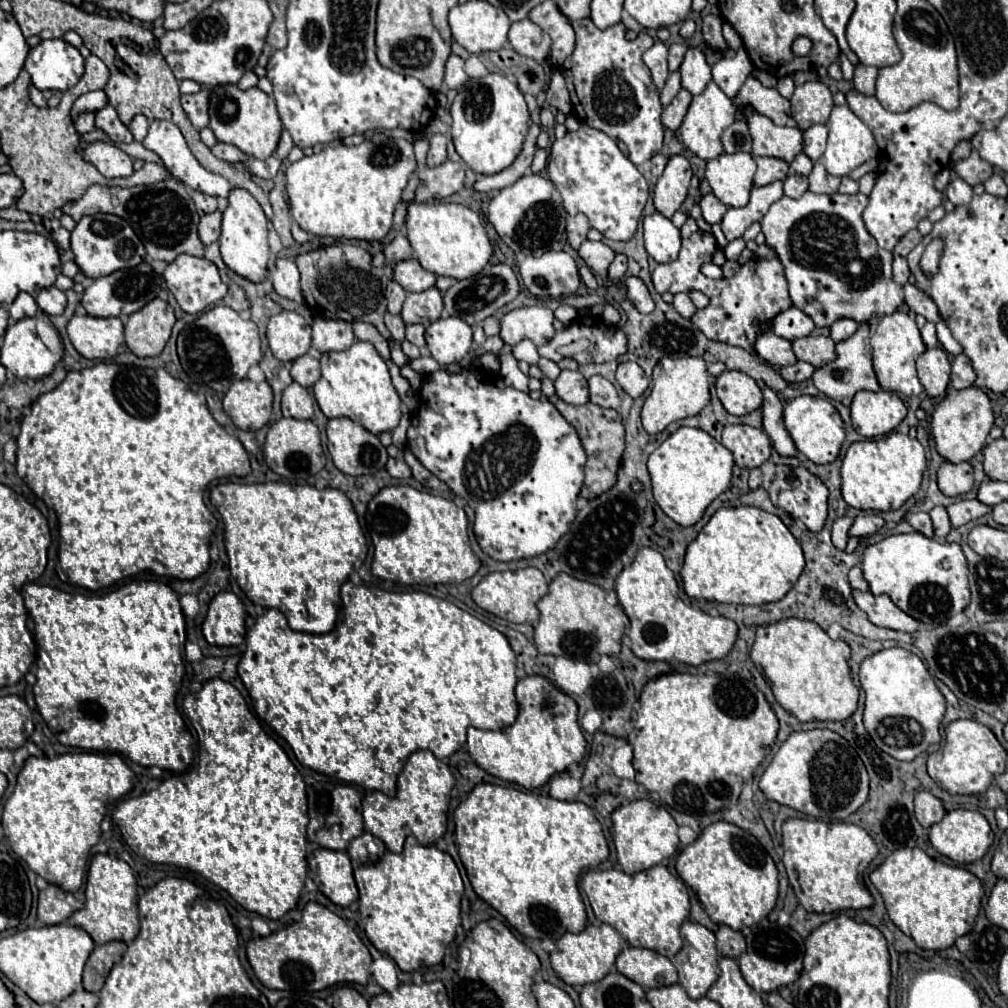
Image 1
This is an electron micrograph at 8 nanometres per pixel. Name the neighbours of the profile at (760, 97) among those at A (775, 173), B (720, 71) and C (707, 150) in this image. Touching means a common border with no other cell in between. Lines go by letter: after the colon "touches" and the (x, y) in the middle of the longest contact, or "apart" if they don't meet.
A: apart
B: touches (740, 87)
C: touches (735, 109)

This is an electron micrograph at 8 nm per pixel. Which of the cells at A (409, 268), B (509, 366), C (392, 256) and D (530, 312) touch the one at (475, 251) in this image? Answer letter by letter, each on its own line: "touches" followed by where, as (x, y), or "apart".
A: touches (423, 267)
B: apart
C: touches (409, 243)
D: apart

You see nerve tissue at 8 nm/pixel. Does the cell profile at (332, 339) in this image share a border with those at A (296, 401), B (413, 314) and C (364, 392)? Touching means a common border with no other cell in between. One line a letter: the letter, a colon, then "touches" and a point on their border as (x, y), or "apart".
A: apart
B: apart
C: touches (338, 350)

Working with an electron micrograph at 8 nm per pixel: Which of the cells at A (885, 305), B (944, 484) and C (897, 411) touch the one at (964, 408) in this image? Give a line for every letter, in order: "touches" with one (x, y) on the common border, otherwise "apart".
A: apart
B: touches (953, 463)
C: apart

